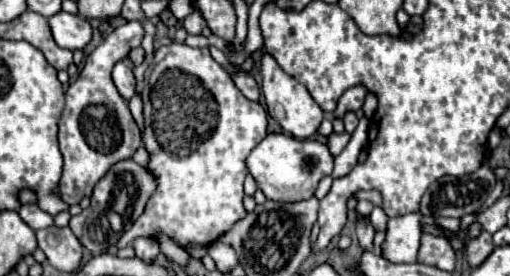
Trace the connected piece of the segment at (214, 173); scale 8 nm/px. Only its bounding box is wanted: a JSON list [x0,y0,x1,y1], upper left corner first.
[118,43,266,247]

